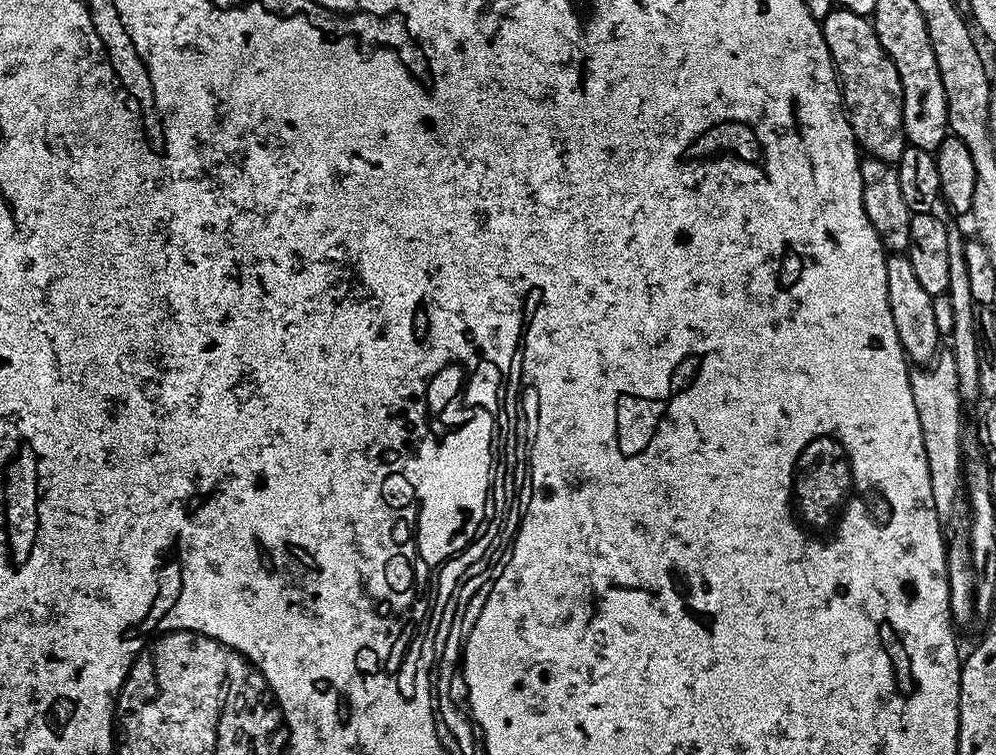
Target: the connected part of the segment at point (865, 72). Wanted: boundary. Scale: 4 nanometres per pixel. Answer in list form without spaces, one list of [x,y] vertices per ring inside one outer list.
[[[837,7],[825,17],[822,27],[826,46],[832,55],[833,64],[836,66],[836,75],[842,89],[844,111],[848,113],[848,121],[852,132],[856,135],[857,145],[871,159],[896,164],[902,158],[906,147],[904,127],[902,126],[902,82],[894,62],[886,54],[882,42],[874,30],[871,19],[854,14],[849,8]]]

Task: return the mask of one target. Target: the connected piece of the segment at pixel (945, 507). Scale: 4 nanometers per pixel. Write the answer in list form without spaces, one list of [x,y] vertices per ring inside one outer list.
[[[944,350],[931,366],[920,366],[910,375],[910,390],[918,409],[918,426],[922,426],[922,442],[926,446],[926,462],[930,466],[930,494],[934,494],[934,510],[941,522],[956,512],[956,503],[962,500],[965,461],[960,460],[960,407],[958,370],[954,354]]]

